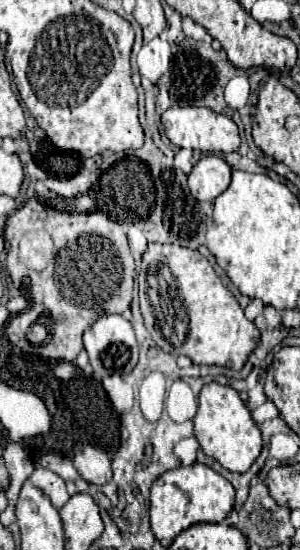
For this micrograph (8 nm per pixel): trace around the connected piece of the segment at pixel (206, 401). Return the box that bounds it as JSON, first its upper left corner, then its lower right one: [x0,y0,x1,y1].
[195,382,261,472]

